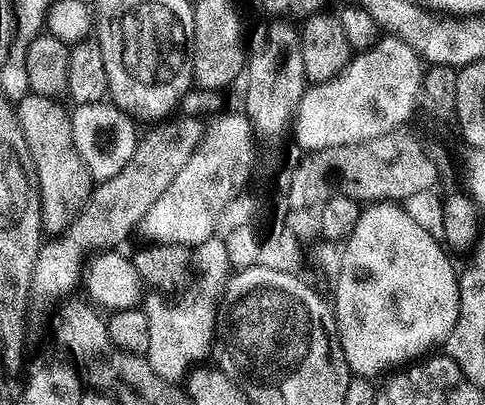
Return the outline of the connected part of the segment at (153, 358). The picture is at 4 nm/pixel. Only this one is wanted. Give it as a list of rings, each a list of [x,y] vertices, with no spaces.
[[[215,237],[198,244],[196,248],[196,271],[197,274],[199,271],[202,276],[198,279],[198,288],[195,289],[194,296],[187,303],[178,303],[173,307],[172,304],[162,300],[165,298],[156,297],[160,299],[154,299],[150,304],[147,302],[144,307],[148,317],[148,349],[144,357],[150,363],[150,368],[164,382],[171,385],[181,384],[195,367],[205,364],[211,358],[214,350],[214,330],[218,324],[218,305],[222,301],[226,284],[232,274],[223,239]]]

